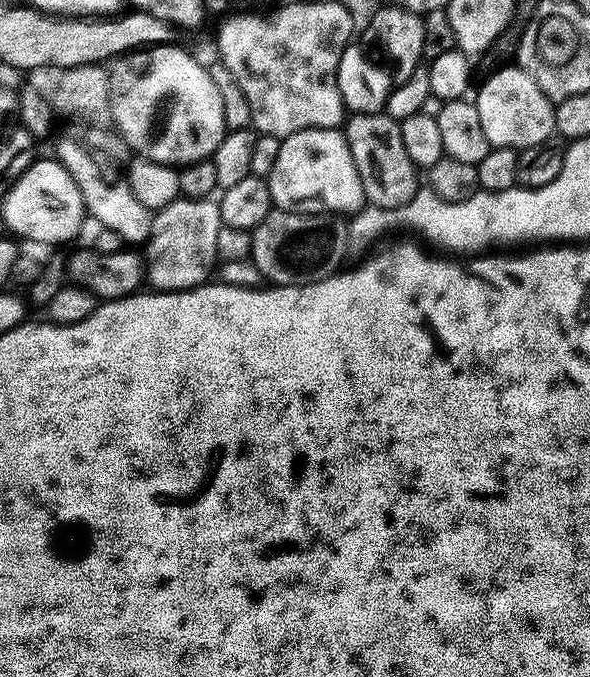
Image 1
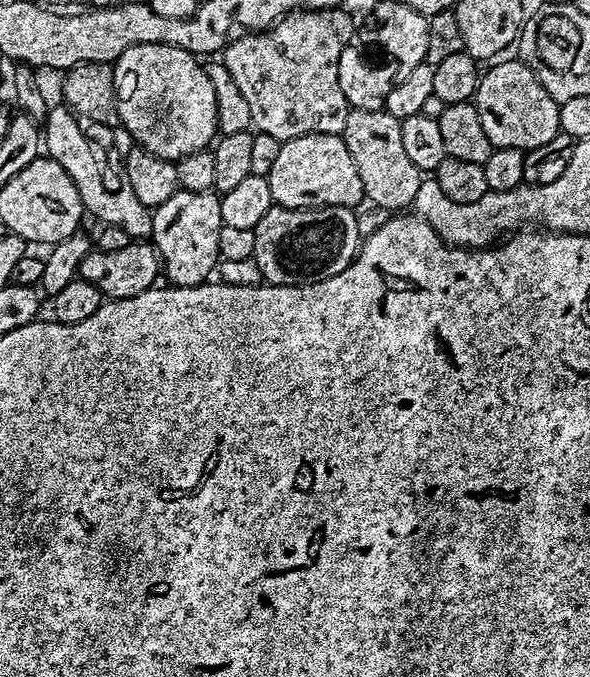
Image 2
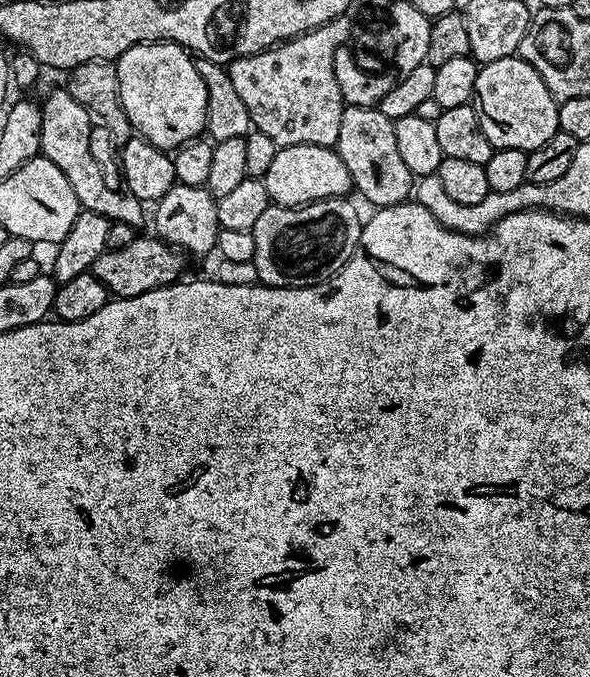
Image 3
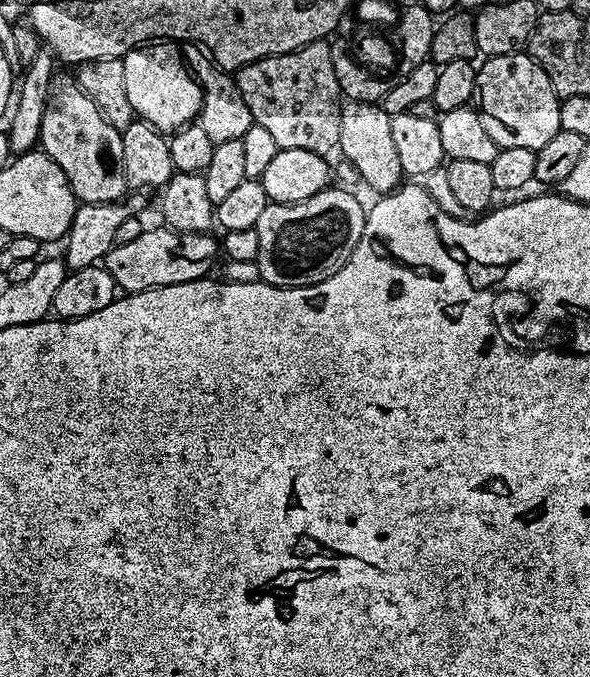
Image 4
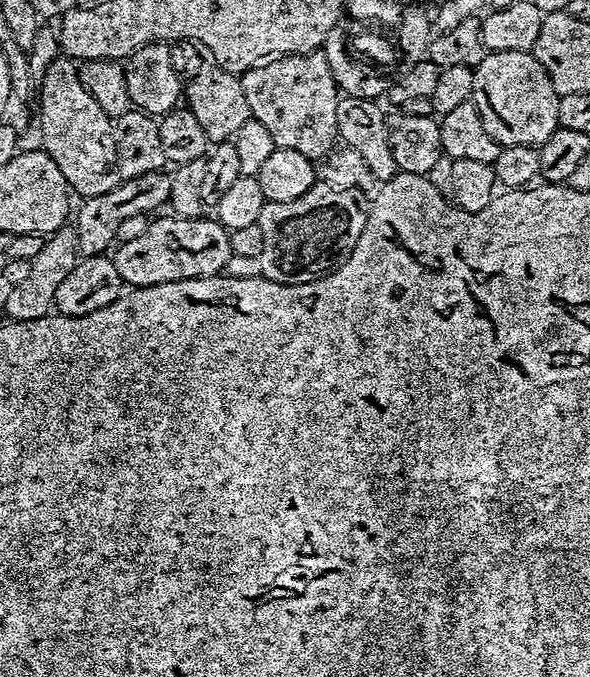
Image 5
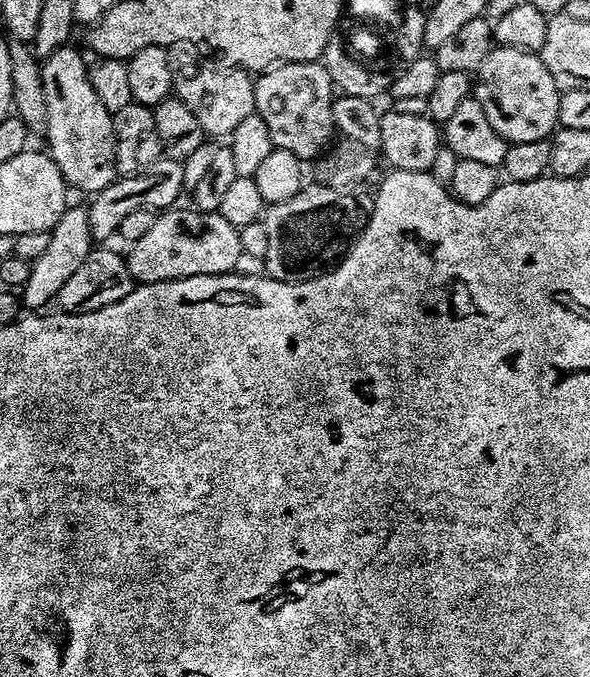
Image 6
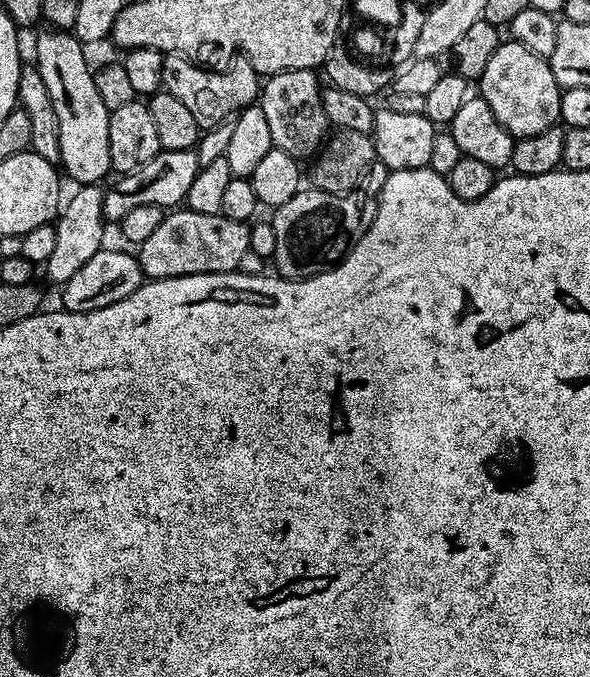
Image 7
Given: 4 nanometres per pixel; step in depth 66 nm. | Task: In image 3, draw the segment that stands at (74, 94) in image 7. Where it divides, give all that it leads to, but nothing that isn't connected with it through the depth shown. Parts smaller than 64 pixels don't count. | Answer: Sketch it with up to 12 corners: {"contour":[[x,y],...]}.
{"contour":[[64,86],[42,100],[40,151],[81,209],[136,226],[132,200],[104,188],[92,113]]}

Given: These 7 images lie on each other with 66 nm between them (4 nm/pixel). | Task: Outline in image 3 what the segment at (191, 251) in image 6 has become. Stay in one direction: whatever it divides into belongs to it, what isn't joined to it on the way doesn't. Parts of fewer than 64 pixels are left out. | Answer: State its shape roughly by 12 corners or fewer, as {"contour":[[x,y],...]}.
{"contour":[[152,234],[101,251],[90,271],[113,297],[183,277],[185,253]]}

